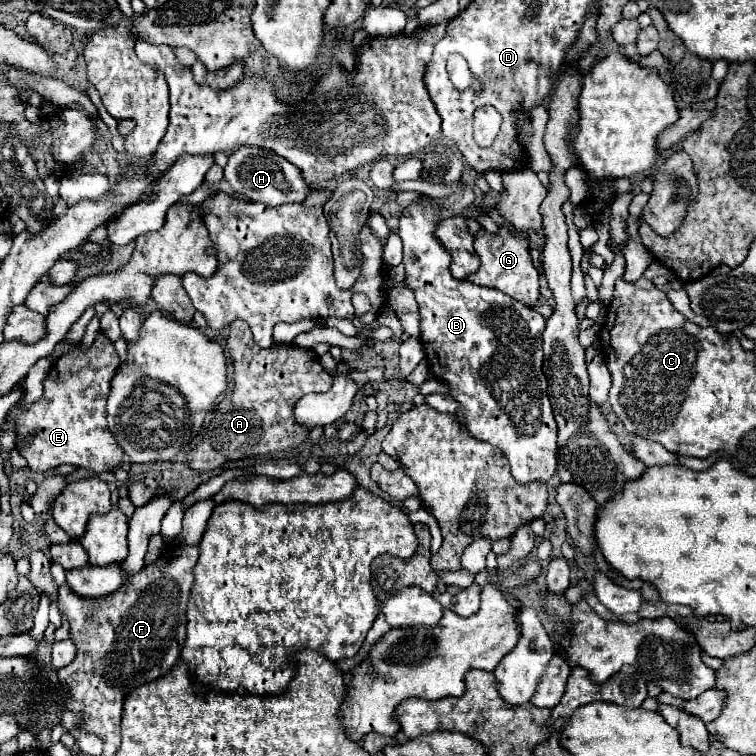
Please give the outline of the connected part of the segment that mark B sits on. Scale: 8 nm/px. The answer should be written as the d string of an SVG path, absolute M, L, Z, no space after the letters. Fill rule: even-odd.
M425 204L409 206L399 222L399 234L403 240L403 264L405 264L405 284L413 290L419 304L421 316L421 342L427 350L427 364L431 374L437 380L443 380L449 386L449 396L459 402L455 410L457 422L473 436L475 440L489 442L503 452L509 460L511 476L519 484L529 482L547 482L557 470L557 424L553 420L551 402L547 396L547 380L543 374L543 340L545 318L525 304L513 300L511 296L493 290L481 288L467 280L457 280L449 272L451 256L433 236L437 230L435 224L437 208Z

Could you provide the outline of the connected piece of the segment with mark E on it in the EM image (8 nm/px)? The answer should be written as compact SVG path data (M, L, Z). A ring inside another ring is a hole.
M99 332L91 348L77 344L69 354L55 362L57 376L51 374L45 380L45 392L41 400L37 400L27 410L19 410L19 406L13 408L7 420L15 422L17 426L17 448L29 462L31 470L45 472L61 464L73 464L101 474L121 466L123 450L109 432L105 418L109 382L115 376L119 364L121 360L115 346ZM31 430L35 430L35 436L29 440L29 446L21 448L21 442L29 436Z

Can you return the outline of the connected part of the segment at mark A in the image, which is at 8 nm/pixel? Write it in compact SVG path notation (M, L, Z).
M235 320L229 326L229 338L227 338L229 354L233 360L233 388L227 392L227 396L211 410L207 422L205 422L205 432L195 446L195 450L187 452L187 466L201 474L201 472L211 472L219 470L225 462L231 460L241 460L241 458L253 458L253 456L279 456L301 442L307 440L309 428L299 424L293 416L293 408L299 398L305 394L323 394L331 388L333 376L323 370L319 364L319 358L313 350L299 348L295 344L273 344L271 348L261 348L255 344L253 334L249 330L249 324L243 320Z

